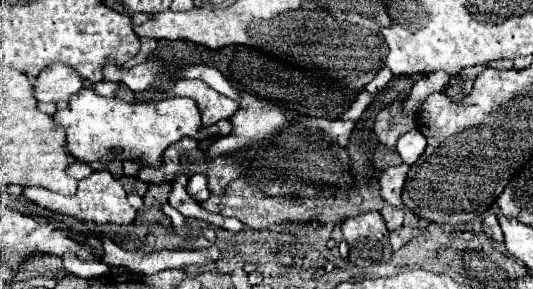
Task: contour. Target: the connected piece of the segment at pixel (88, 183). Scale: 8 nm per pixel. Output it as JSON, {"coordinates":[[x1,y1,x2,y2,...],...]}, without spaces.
{"coordinates":[[107,169,93,171,89,177,81,179,79,187,77,187,77,193,71,195,71,197,65,197,65,195,59,195,59,193,53,193,53,191,45,191,45,189,37,189,37,187,25,187,23,195,29,201,33,201,33,203,37,203,37,205,41,205,45,209,65,213,65,215,73,215,73,217,77,217,81,221,129,225,135,219,135,209,129,205,123,185,115,177,111,177,111,173]]}

